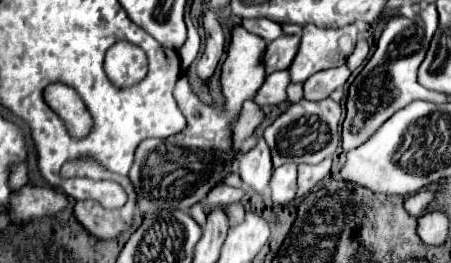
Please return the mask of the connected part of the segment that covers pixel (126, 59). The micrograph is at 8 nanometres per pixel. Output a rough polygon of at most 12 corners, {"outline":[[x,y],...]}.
{"outline":[[120,41],[108,49],[104,71],[116,87],[146,77],[146,53]]}

